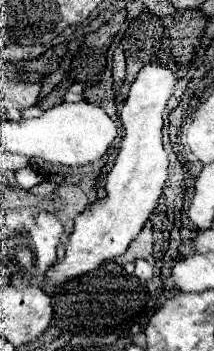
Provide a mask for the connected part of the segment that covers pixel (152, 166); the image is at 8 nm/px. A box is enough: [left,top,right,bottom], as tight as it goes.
[42,62,172,294]

